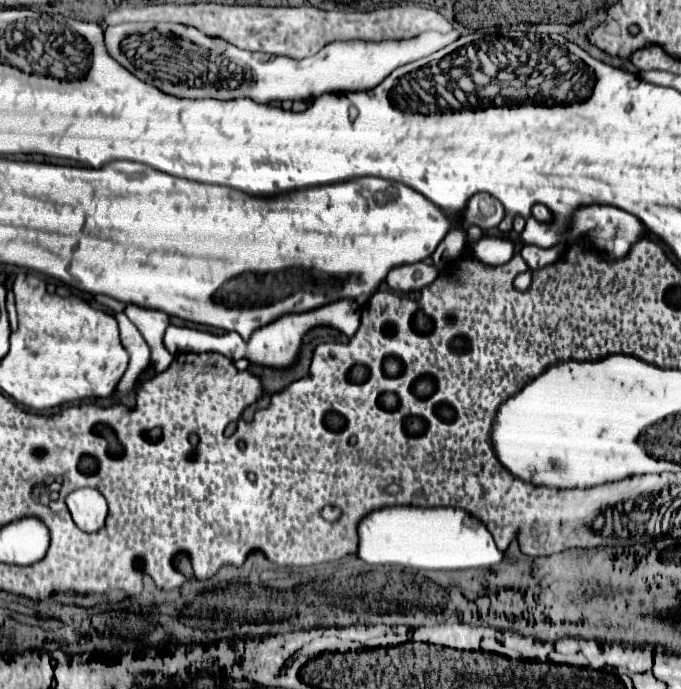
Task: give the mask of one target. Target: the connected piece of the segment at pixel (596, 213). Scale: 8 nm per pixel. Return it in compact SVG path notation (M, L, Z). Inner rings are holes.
M584 206L580 210L574 212L574 216L570 218L570 236L568 236L568 242L572 242L574 238L586 238L590 242L596 242L596 244L602 244L606 246L606 254L612 258L612 260L622 260L628 256L628 252L632 250L632 246L646 236L646 228L640 220L636 220L636 216L620 210L620 208L614 208L614 206Z

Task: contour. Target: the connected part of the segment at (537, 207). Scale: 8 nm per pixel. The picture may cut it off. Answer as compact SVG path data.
M534 204L534 206L532 206L532 216L534 216L538 222L552 222L552 220L554 220L552 212L550 212L544 204Z

